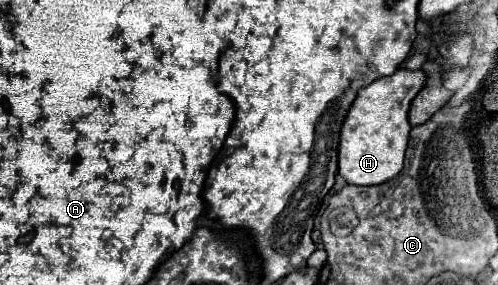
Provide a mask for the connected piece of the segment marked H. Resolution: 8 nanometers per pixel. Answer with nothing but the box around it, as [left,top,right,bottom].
[339,69,425,185]

